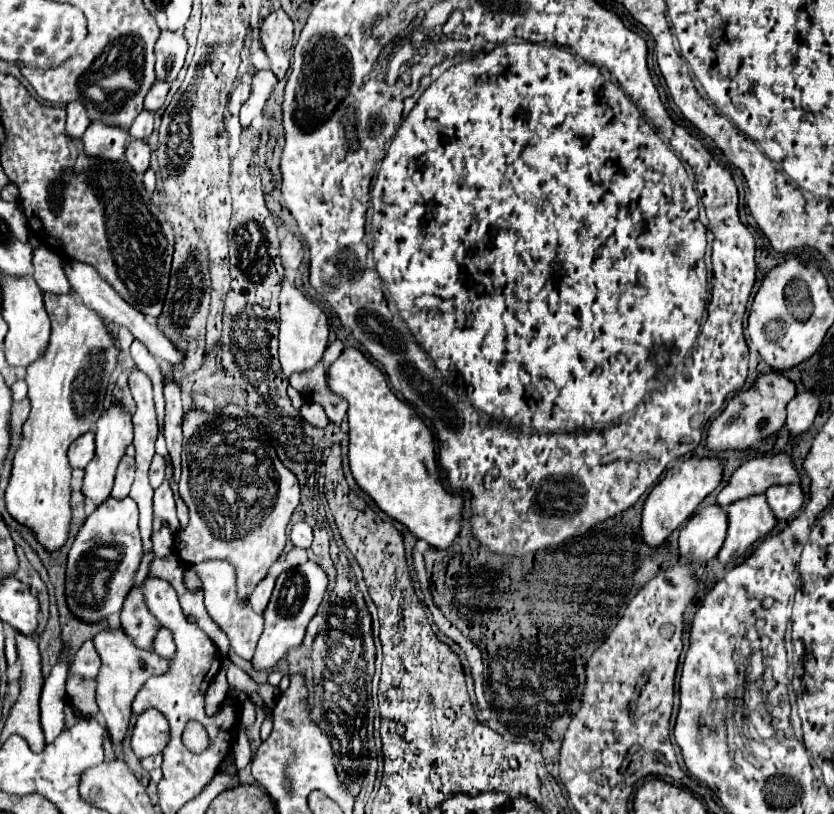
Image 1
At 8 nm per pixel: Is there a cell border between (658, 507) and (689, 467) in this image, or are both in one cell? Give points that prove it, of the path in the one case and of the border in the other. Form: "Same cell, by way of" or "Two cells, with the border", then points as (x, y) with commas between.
Same cell, by way of (677, 496)

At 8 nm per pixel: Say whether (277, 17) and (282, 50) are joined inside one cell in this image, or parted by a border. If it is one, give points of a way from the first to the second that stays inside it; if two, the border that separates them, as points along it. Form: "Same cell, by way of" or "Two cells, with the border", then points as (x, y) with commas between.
Same cell, by way of (277, 33)

